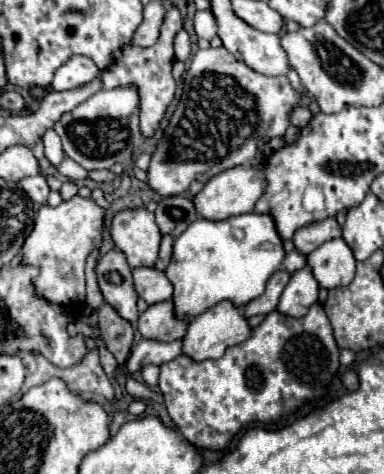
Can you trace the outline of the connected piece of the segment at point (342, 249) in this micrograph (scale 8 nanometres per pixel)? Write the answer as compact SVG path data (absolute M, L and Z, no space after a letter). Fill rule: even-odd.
M332 239L308 255L306 265L312 269L322 289L346 287L354 279L356 259L344 239Z

